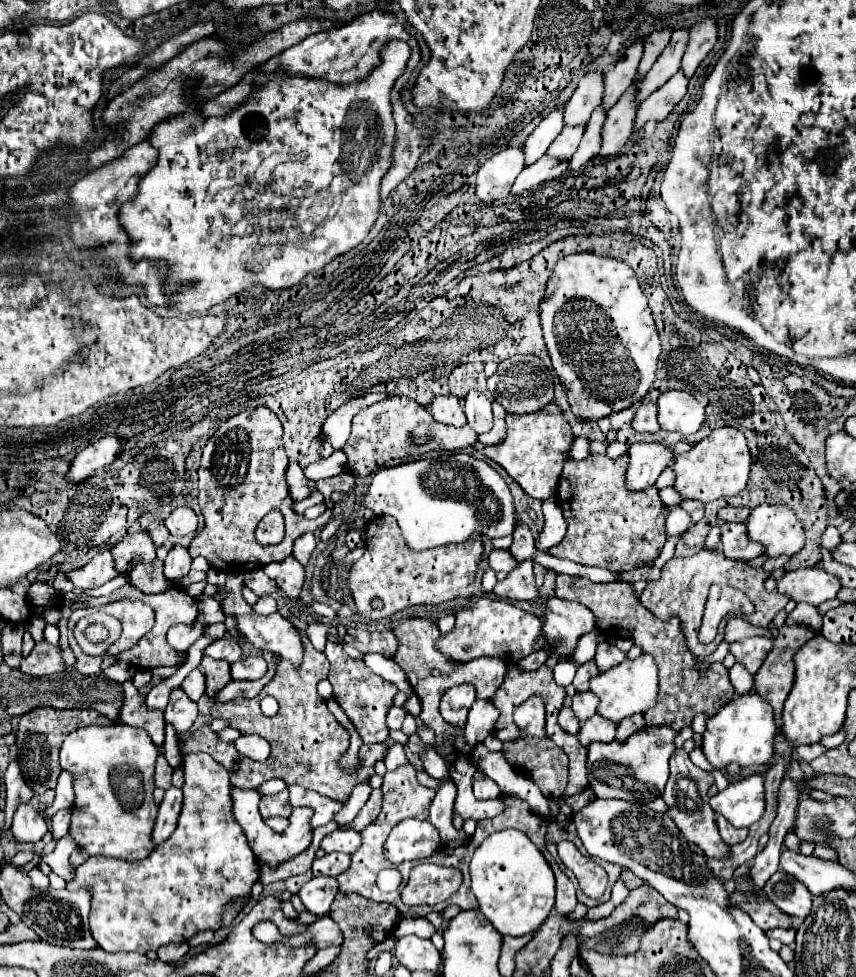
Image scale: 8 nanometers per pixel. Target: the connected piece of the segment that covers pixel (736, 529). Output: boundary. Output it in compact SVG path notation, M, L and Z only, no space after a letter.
M744 522L722 524L722 548L728 558L740 560L752 560L764 554L764 546L748 538L748 528Z

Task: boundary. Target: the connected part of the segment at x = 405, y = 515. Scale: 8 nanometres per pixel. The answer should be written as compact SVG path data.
M452 454L452 456L434 458L428 462L416 460L416 462L400 464L394 468L380 468L378 472L372 474L372 484L366 490L362 504L378 516L388 514L396 518L408 546L414 550L428 550L428 548L436 548L444 544L464 542L474 532L484 534L488 538L510 536L516 524L512 494L506 482L502 480L502 476L490 464L478 458L472 458L468 454Z

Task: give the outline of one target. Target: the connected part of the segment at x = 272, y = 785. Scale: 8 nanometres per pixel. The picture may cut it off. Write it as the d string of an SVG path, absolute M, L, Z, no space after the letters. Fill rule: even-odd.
M268 780L268 782L264 782L260 788L258 788L258 792L262 794L262 796L272 796L272 794L278 794L278 792L282 792L286 788L286 782L284 780Z

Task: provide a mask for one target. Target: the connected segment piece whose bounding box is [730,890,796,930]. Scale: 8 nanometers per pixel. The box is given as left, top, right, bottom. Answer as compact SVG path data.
M738 890L732 892L730 900L736 906L742 906L744 910L748 910L748 914L752 916L752 920L762 928L762 930L772 930L772 928L794 928L794 918L788 916L786 912L778 910L768 898L762 896L746 896Z

